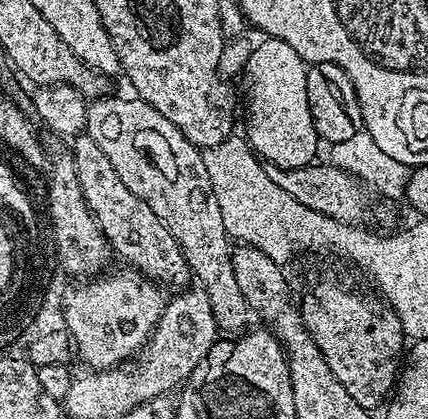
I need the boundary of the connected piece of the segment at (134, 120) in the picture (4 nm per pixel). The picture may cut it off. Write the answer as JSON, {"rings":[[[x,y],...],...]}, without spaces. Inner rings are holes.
{"rings":[[[114,96],[99,97],[87,104],[85,136],[90,137],[92,143],[96,143],[100,151],[104,151],[104,155],[108,155],[112,167],[116,167],[116,175],[124,179],[124,187],[128,187],[132,195],[140,195],[140,199],[144,199],[144,203],[152,207],[152,215],[156,215],[156,219],[160,219],[160,223],[164,223],[164,227],[172,231],[176,243],[186,257],[186,265],[191,271],[193,280],[208,295],[212,305],[212,315],[215,316],[219,330],[226,335],[241,334],[251,324],[249,321],[250,317],[252,318],[252,311],[240,291],[240,286],[236,284],[236,271],[232,271],[232,238],[226,233],[220,206],[216,195],[213,194],[208,172],[205,171],[203,150],[186,141],[179,129],[168,123],[168,119],[164,119],[164,115],[156,111],[156,107],[133,96],[130,96],[131,98]]]}

